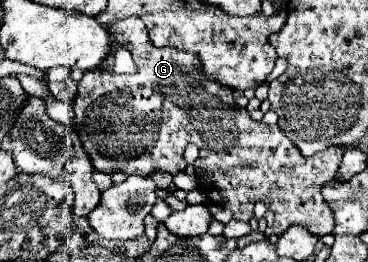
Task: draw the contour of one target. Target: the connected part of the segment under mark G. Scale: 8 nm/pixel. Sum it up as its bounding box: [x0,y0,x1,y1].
[74,17,342,239]

